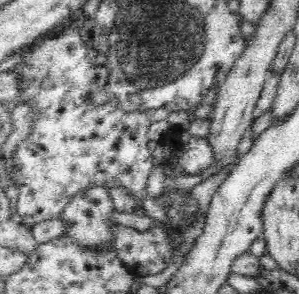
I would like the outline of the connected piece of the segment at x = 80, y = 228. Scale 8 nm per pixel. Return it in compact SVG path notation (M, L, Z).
M92 187L86 191L80 191L70 199L61 215L65 223L64 237L70 238L74 244L84 248L92 248L96 252L103 252L112 248L114 243L114 229L119 225L112 222L112 213L116 213L114 202L110 198L110 193L104 187Z

